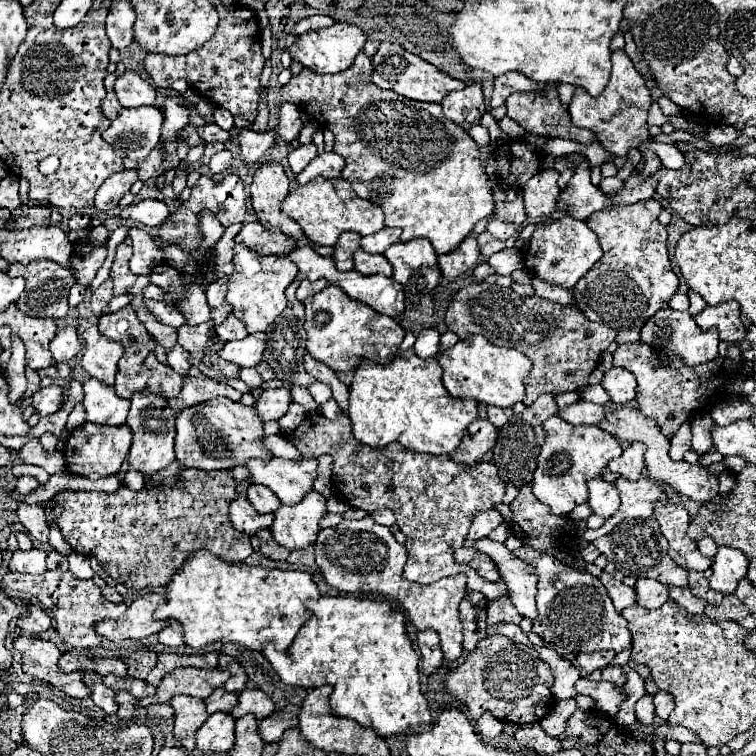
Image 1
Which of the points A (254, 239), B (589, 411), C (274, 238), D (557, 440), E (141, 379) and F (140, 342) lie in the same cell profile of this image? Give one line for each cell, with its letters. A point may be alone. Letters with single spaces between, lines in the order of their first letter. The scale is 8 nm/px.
A C
B
D
E F

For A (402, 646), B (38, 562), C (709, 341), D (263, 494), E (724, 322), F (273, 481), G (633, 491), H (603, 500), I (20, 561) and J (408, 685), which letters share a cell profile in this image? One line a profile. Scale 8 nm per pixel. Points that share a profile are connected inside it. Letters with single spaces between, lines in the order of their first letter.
A J
B I
C
D
E
F
G
H

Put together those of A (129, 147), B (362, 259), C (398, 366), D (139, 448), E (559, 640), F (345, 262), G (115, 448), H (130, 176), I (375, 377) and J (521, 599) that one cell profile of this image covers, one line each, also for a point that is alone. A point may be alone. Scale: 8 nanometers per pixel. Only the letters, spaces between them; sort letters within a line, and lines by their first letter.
A
B
C I
D
E
F
G
H
J

